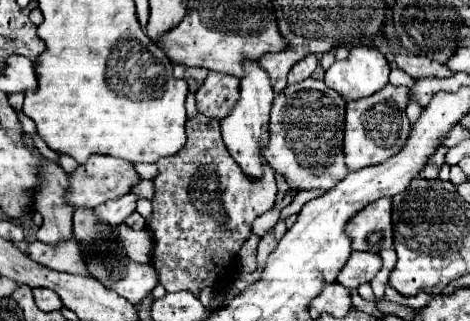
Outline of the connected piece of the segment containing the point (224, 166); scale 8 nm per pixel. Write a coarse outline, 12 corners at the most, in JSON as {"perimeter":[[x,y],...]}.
{"perimeter":[[198,113],[156,165],[152,265],[168,293],[236,277],[274,169],[250,181]]}

